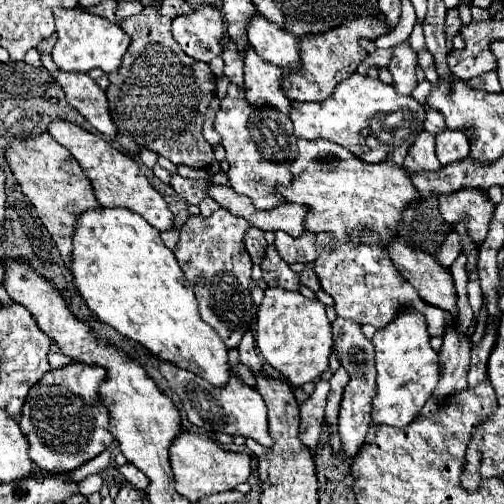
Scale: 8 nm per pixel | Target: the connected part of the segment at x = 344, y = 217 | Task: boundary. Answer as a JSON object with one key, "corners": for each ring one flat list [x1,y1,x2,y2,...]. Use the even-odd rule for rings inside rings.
{"corners":[[299,140,299,156,291,164,291,174,291,184,283,186,279,194,283,194,287,204,301,204,307,208,303,220,305,230,313,234,329,232,333,240,349,238,349,228,367,228,375,232,383,244,389,244,395,236,393,232,403,208,413,200,419,200,419,194,403,168,391,162,365,164,333,142]]}

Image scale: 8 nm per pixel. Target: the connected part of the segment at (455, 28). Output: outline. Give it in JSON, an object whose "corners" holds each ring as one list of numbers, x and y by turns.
{"corners":[[457,8,447,10,447,22,445,22,445,32,447,32,447,46,451,48,451,40,459,34,461,30,461,20,459,20,459,12]]}

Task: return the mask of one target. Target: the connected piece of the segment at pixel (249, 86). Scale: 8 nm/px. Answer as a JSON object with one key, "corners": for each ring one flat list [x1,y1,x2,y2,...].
{"corners":[[247,46,245,50,245,94,251,104,269,104,277,108,283,114,289,114,291,100,281,90,281,70,277,66,271,66,269,62,263,62]]}

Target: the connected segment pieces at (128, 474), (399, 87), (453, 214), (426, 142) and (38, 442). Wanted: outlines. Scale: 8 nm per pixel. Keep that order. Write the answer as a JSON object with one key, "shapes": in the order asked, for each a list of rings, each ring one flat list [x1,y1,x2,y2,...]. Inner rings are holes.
{"shapes":[[[123,464,123,466,117,466,117,470,127,478,127,482,131,482,137,490,145,490,147,488,147,484,149,484,149,480,147,480,147,476,139,470,139,468,135,468,133,464]],[[403,42,393,48,395,56,391,58,391,64,387,66,393,76,393,88,397,94,411,96,413,88,417,86,415,78,415,66,417,66,417,54,409,48,409,42]],[[461,188,449,196,441,196,439,210,449,224,459,222,459,218,467,214,467,232,477,244,481,244,487,236,487,226,493,218,495,204,475,188]],[[423,132,423,134,419,134,419,138,415,138,415,142,403,162,403,168,411,170,411,172,441,168,441,162,437,160,437,154,435,154,435,136,433,134]],[[73,362,47,372,29,390,19,426,29,440,29,458,37,466,51,474,69,474,113,444,113,434,107,432,109,412,97,396,103,378,103,368]]]}

